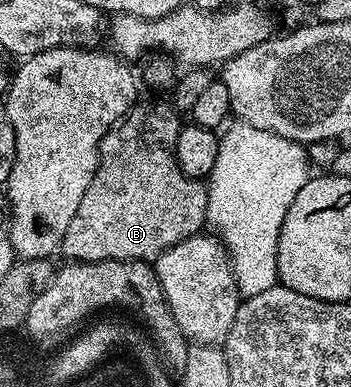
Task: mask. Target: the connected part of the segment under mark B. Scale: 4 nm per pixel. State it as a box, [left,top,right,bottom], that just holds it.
[60,101,208,263]

